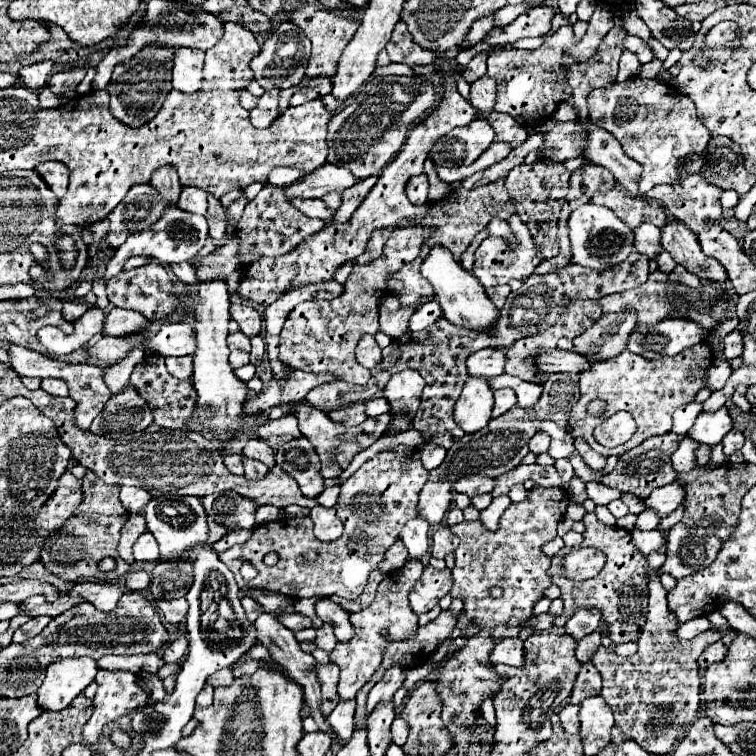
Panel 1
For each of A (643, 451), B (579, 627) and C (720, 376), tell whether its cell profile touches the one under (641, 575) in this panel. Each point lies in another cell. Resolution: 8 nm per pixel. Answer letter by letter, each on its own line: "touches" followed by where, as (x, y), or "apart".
A: apart
B: touches (587, 609)
C: apart

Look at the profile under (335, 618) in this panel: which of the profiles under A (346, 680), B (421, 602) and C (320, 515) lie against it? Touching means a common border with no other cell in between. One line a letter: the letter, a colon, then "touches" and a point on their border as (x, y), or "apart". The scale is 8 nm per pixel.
A: touches (352, 632)
B: apart
C: apart

